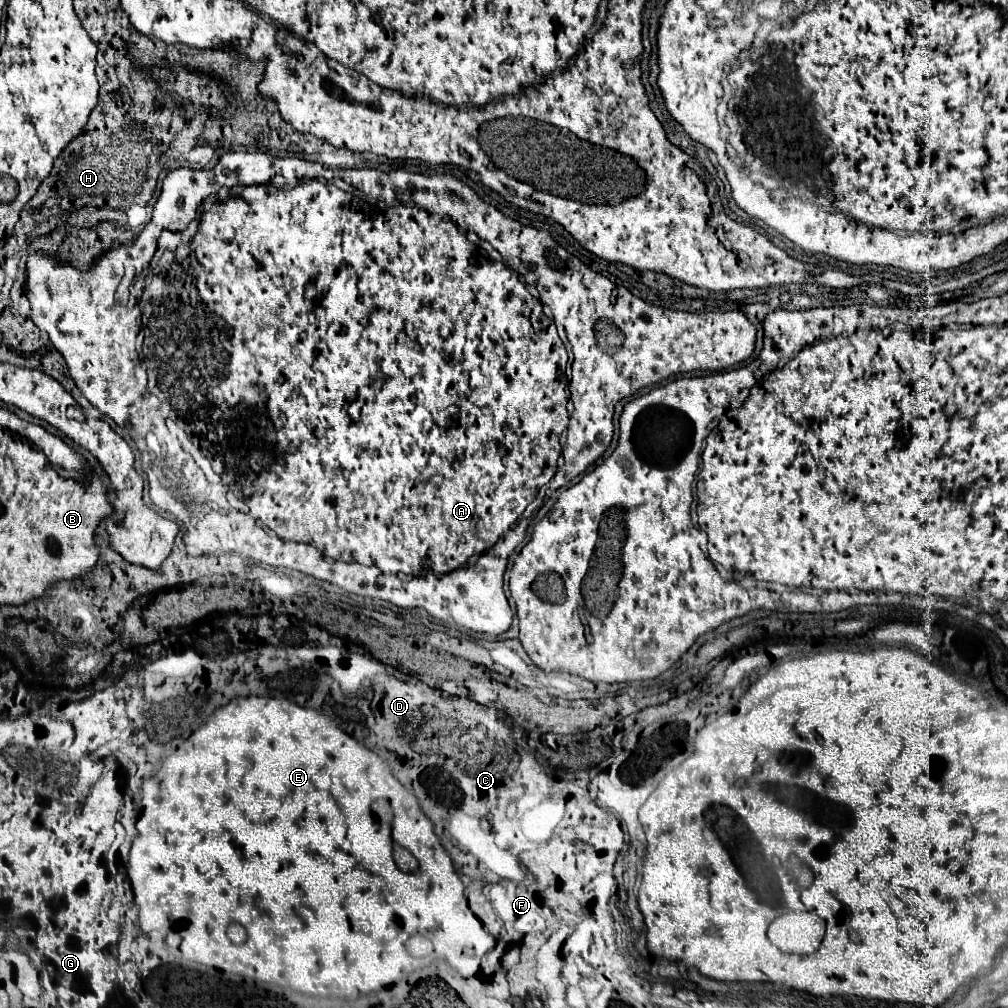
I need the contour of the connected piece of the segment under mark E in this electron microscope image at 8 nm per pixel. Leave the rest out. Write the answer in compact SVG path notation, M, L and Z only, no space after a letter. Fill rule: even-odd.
M244 696L230 700L226 706L214 710L214 714L210 714L184 744L180 744L170 756L166 756L160 770L142 782L142 814L136 822L136 828L138 836L134 838L134 844L130 848L128 878L132 882L134 902L140 908L138 920L142 930L156 930L162 936L166 936L168 930L174 930L182 938L182 958L204 966L214 966L222 972L248 976L262 982L274 982L278 986L288 986L292 990L312 996L336 994L340 998L358 998L362 994L392 986L406 974L418 970L424 964L430 964L436 958L446 960L462 976L470 978L480 970L480 958L496 944L494 936L468 908L462 876L456 872L450 856L434 834L432 822L422 814L416 796L394 778L386 760L362 746L346 732L342 732L338 724L332 722L328 716L312 708L298 706L296 702L290 702L286 698ZM384 806L384 820L378 820L376 812ZM396 844L414 854L420 874L404 874L402 870L398 870L392 856Z

